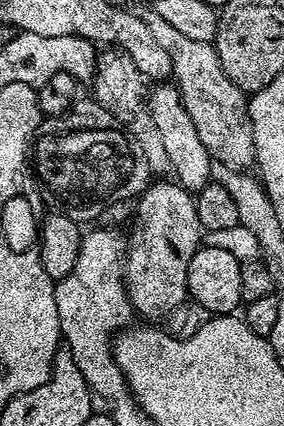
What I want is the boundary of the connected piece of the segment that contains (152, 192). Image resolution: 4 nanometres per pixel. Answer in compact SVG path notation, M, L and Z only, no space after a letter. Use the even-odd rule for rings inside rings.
M152 182L147 185L143 195L138 197L139 229L135 237L130 237L129 247L123 261L123 282L127 285L127 296L131 300L132 309L139 312L144 321L163 322L177 306L188 303L189 293L187 279L189 278L189 262L193 254L201 246L204 228L197 216L196 197L186 192L181 185L168 182Z

